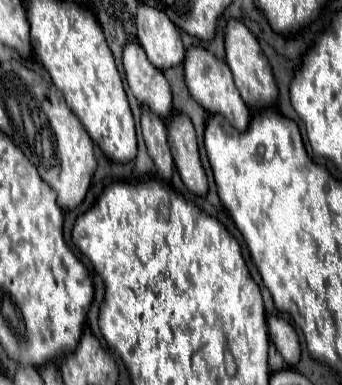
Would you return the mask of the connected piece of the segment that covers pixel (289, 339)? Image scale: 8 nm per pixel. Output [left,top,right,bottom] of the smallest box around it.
[268,315,300,367]

